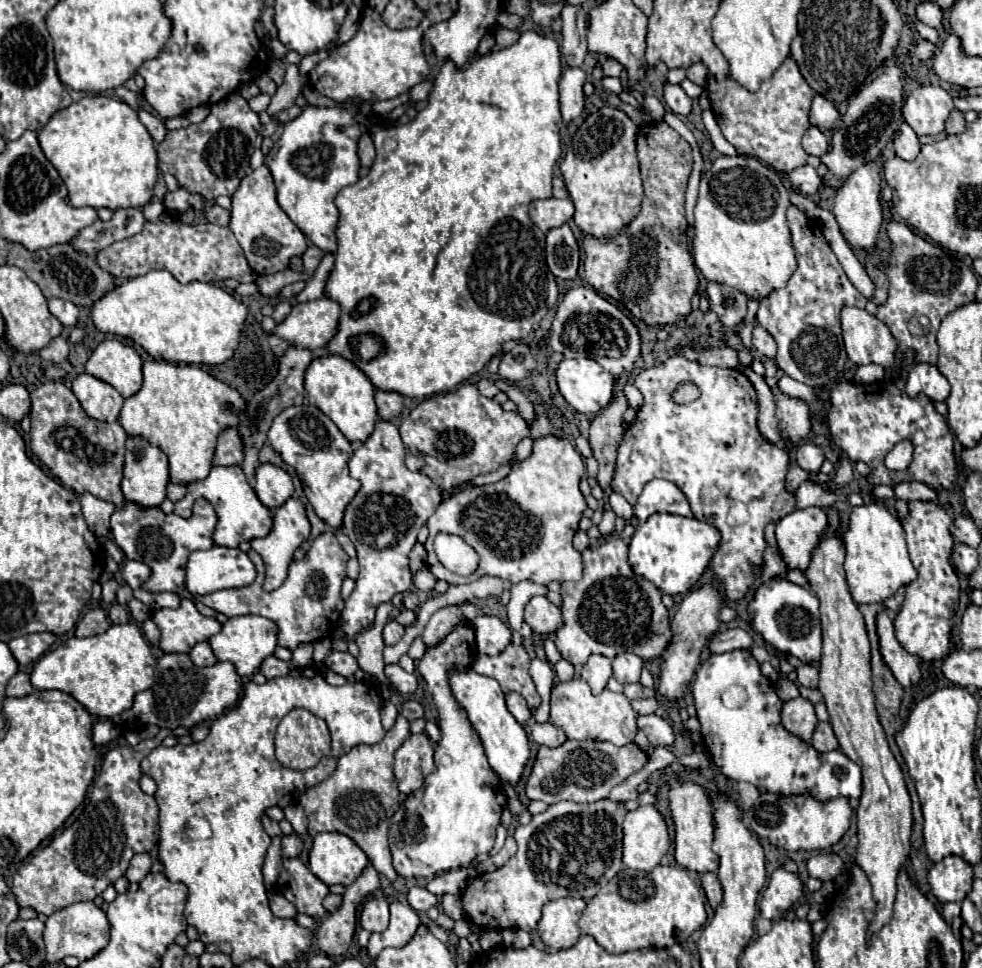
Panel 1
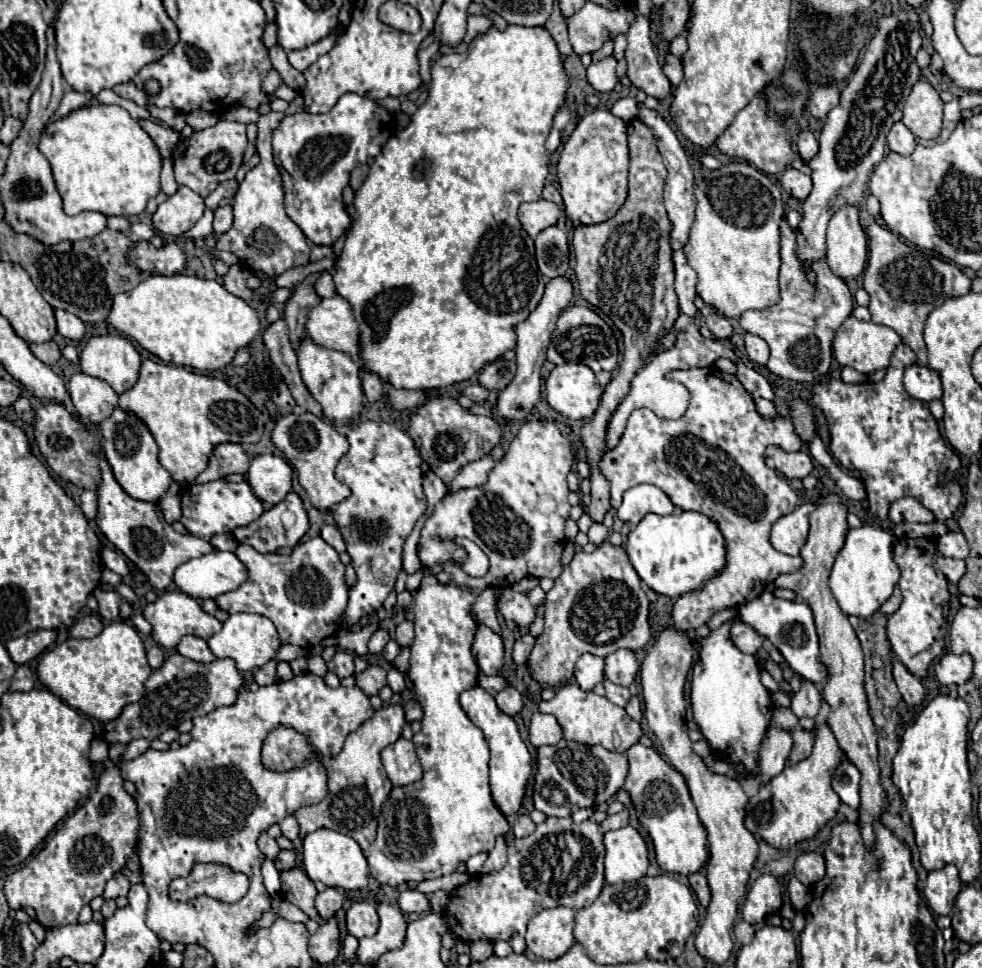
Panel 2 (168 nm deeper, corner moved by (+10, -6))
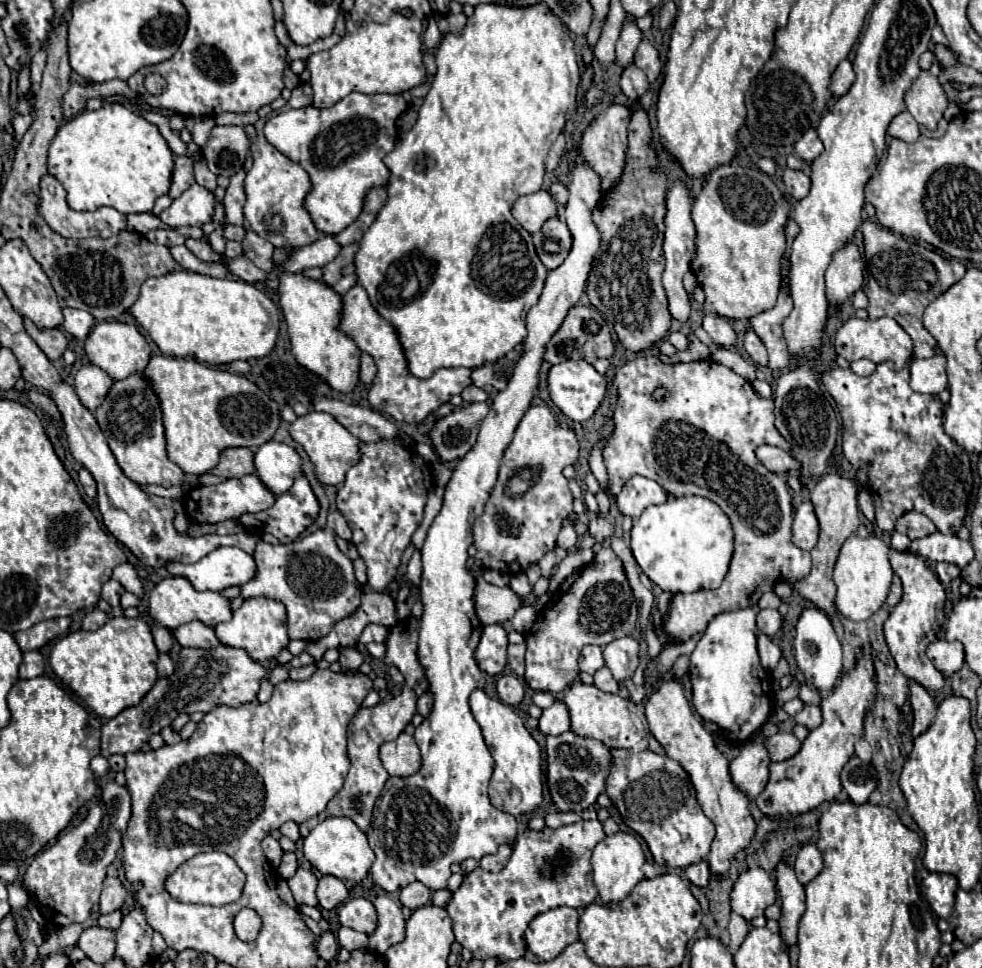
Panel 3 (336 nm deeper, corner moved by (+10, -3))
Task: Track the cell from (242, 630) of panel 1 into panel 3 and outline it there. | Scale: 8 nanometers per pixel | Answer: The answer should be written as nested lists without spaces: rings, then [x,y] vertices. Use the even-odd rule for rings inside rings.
[[[252,597],[242,603],[232,615],[230,621],[216,625],[216,635],[220,643],[230,647],[246,649],[248,655],[258,661],[270,661],[278,657],[278,653],[288,645],[288,625],[286,625],[286,607],[280,601],[268,599],[268,597]]]

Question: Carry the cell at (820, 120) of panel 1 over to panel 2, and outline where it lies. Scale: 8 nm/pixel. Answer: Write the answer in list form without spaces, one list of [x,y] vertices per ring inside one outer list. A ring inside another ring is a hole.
[[[816,86],[810,94],[806,110],[810,112],[812,118],[822,120],[832,108],[838,106],[838,96],[840,92],[834,86]]]

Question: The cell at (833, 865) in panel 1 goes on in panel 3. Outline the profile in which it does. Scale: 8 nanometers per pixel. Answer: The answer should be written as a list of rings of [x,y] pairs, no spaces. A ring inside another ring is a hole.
[[[814,843],[804,845],[798,851],[798,857],[794,861],[794,871],[800,883],[810,883],[820,871],[822,871],[824,863],[822,863],[822,853],[818,851],[818,847]]]

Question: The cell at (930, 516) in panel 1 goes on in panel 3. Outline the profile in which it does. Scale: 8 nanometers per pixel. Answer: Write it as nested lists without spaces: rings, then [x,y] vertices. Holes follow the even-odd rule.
[[[890,549],[890,563],[894,573],[902,579],[904,595],[902,601],[894,607],[890,617],[884,623],[884,635],[886,643],[890,647],[890,653],[898,665],[898,669],[910,679],[920,683],[924,689],[938,693],[944,687],[944,675],[932,665],[932,661],[926,657],[926,645],[936,639],[936,631],[932,627],[932,621],[936,617],[936,605],[944,603],[946,595],[936,579],[936,575],[928,569],[922,557],[910,553],[910,551],[894,551]]]

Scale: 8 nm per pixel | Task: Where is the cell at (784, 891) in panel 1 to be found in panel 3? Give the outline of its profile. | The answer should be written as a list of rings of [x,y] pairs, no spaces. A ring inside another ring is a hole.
[[[748,869],[738,875],[730,893],[730,907],[746,921],[762,915],[762,911],[776,901],[776,885],[772,877],[760,869]]]

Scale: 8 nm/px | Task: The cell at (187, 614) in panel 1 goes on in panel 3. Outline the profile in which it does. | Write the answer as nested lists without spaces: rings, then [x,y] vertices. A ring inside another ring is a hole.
[[[166,577],[162,579],[150,593],[148,597],[148,609],[150,615],[164,627],[176,629],[192,619],[198,619],[206,623],[208,627],[216,627],[222,621],[230,621],[232,609],[230,609],[230,599],[226,599],[222,593],[216,591],[196,591],[186,577]]]

